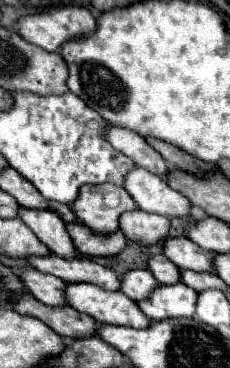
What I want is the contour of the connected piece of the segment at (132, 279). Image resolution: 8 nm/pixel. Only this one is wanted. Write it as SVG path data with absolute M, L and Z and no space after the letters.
M129 271L121 277L121 291L131 297L133 301L149 299L151 293L159 287L159 281L153 277L151 271Z

